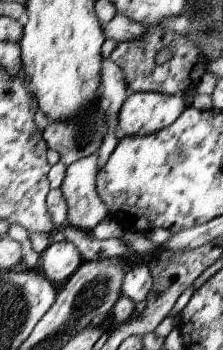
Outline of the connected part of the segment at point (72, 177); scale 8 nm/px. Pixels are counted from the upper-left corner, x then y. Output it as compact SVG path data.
M97 153L73 162L60 186L67 204L67 225L92 232L109 211L96 190Z

